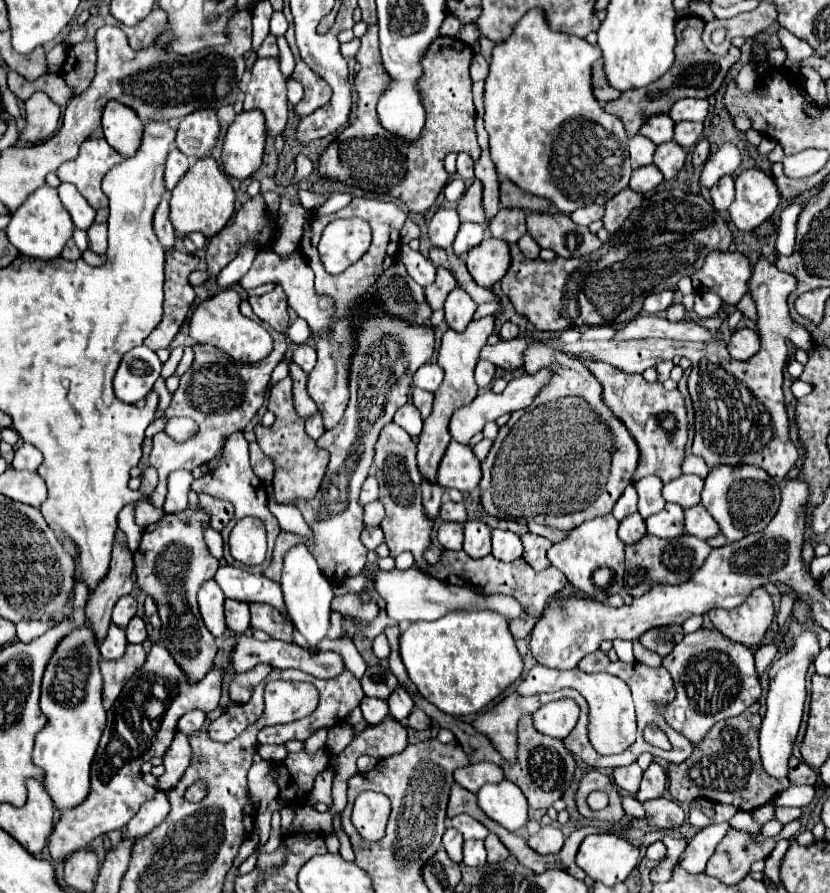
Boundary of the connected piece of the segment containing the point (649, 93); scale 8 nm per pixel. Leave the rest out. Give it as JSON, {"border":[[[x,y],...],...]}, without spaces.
{"border":[[[683,16],[677,20],[677,46],[675,46],[675,62],[673,66],[653,84],[645,86],[645,88],[637,88],[637,90],[627,90],[621,94],[621,98],[617,100],[611,100],[605,104],[605,110],[607,112],[613,112],[617,116],[621,116],[623,124],[625,124],[625,130],[627,130],[627,136],[633,138],[641,124],[653,116],[653,114],[667,114],[669,108],[681,100],[681,98],[709,98],[713,96],[719,86],[723,84],[723,78],[727,74],[727,70],[739,60],[739,48],[731,46],[729,52],[725,56],[717,56],[717,54],[711,54],[707,50],[707,46],[703,44],[701,40],[701,34],[703,34],[703,20],[697,18],[697,16]]]}

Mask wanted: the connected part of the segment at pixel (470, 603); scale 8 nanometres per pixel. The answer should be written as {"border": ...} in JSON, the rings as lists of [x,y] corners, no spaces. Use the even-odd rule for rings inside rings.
{"border":[[[415,568],[409,570],[391,570],[391,572],[375,572],[373,574],[373,584],[377,594],[387,602],[387,616],[403,622],[403,620],[437,620],[449,612],[473,612],[473,610],[493,610],[501,616],[505,616],[509,622],[519,620],[527,614],[515,598],[505,596],[505,594],[481,594],[471,588],[455,586],[449,582],[441,582],[437,578],[431,578]]]}

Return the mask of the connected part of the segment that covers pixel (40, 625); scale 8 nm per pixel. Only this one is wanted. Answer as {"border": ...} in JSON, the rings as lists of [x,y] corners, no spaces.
{"border":[[[52,618],[47,620],[23,620],[17,624],[17,638],[21,642],[31,642],[33,638],[37,638],[39,634],[43,634],[47,628],[55,626],[60,619]]]}

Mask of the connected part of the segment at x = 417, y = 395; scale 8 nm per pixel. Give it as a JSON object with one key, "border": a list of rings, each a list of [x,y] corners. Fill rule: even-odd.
{"border":[[[415,388],[415,390],[413,390],[413,404],[419,408],[421,418],[425,420],[425,418],[431,414],[431,406],[433,406],[433,394],[431,394],[431,392],[425,392],[425,390]]]}

